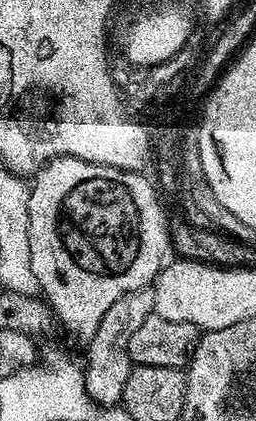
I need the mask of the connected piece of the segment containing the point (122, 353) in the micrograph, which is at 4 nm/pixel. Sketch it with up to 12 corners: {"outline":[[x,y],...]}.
{"outline":[[150,288],[127,293],[86,342],[83,378],[119,405],[133,362],[129,339],[155,312]]}

